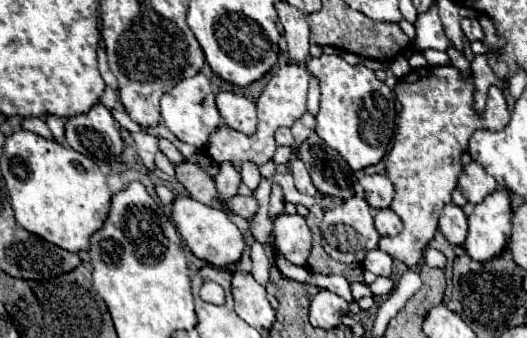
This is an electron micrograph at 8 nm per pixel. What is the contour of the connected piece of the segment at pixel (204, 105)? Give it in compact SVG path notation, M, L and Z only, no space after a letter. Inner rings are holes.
M198 73L194 77L182 79L176 83L164 97L160 99L162 109L162 121L164 125L182 141L196 145L198 149L206 149L210 143L210 135L222 125L222 117L216 111L214 103L214 91L210 87L210 81L204 77L204 73Z

